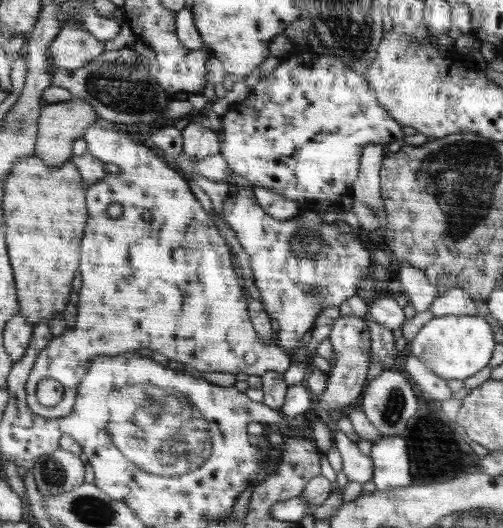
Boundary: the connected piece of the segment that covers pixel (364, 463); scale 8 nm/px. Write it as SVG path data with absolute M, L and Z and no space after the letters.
M336 424L335 437L336 447L342 458L342 471L347 476L349 483L365 485L373 478L374 464L369 456L361 453L357 443L351 441Z

